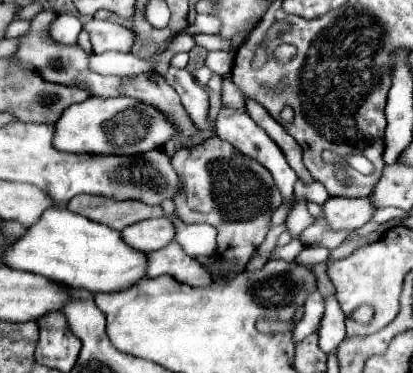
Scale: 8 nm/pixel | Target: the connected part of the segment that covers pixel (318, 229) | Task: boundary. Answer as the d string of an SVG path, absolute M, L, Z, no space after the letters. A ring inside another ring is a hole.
M307 203L307 207L311 215L315 218L315 223L311 227L307 227L301 235L301 243L303 245L321 245L321 247L327 247L331 249L331 245L341 245L351 233L355 231L335 231L329 227L329 223L325 221L323 217L323 209L316 203Z

